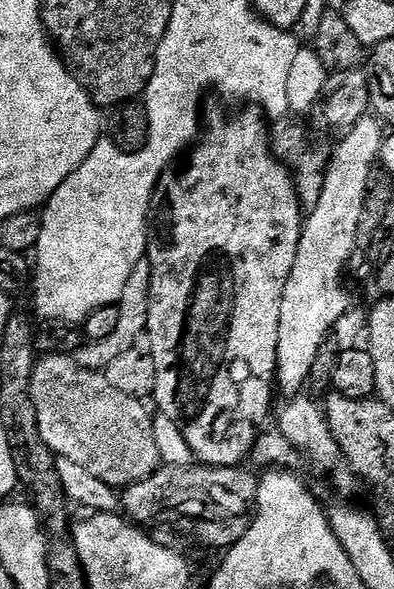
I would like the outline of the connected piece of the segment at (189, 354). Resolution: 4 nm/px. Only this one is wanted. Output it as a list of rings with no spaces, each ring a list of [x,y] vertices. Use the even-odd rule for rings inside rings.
[[[255,104],[245,105],[237,110],[240,111],[229,118],[224,114],[212,114],[209,118],[207,115],[202,133],[187,155],[188,166],[177,165],[161,174],[152,192],[151,234],[146,251],[146,261],[152,273],[146,345],[154,360],[154,399],[156,398],[156,406],[160,409],[157,411],[163,417],[174,420],[180,435],[186,440],[186,444],[190,444],[195,461],[206,466],[240,466],[243,458],[247,459],[251,455],[262,430],[260,425],[267,420],[268,413],[272,410],[272,390],[274,394],[276,377],[276,333],[280,323],[282,296],[286,280],[290,280],[290,272],[294,268],[302,229],[302,207],[296,195],[296,186],[292,183],[292,175],[288,169],[272,155],[270,126],[264,111]]]

